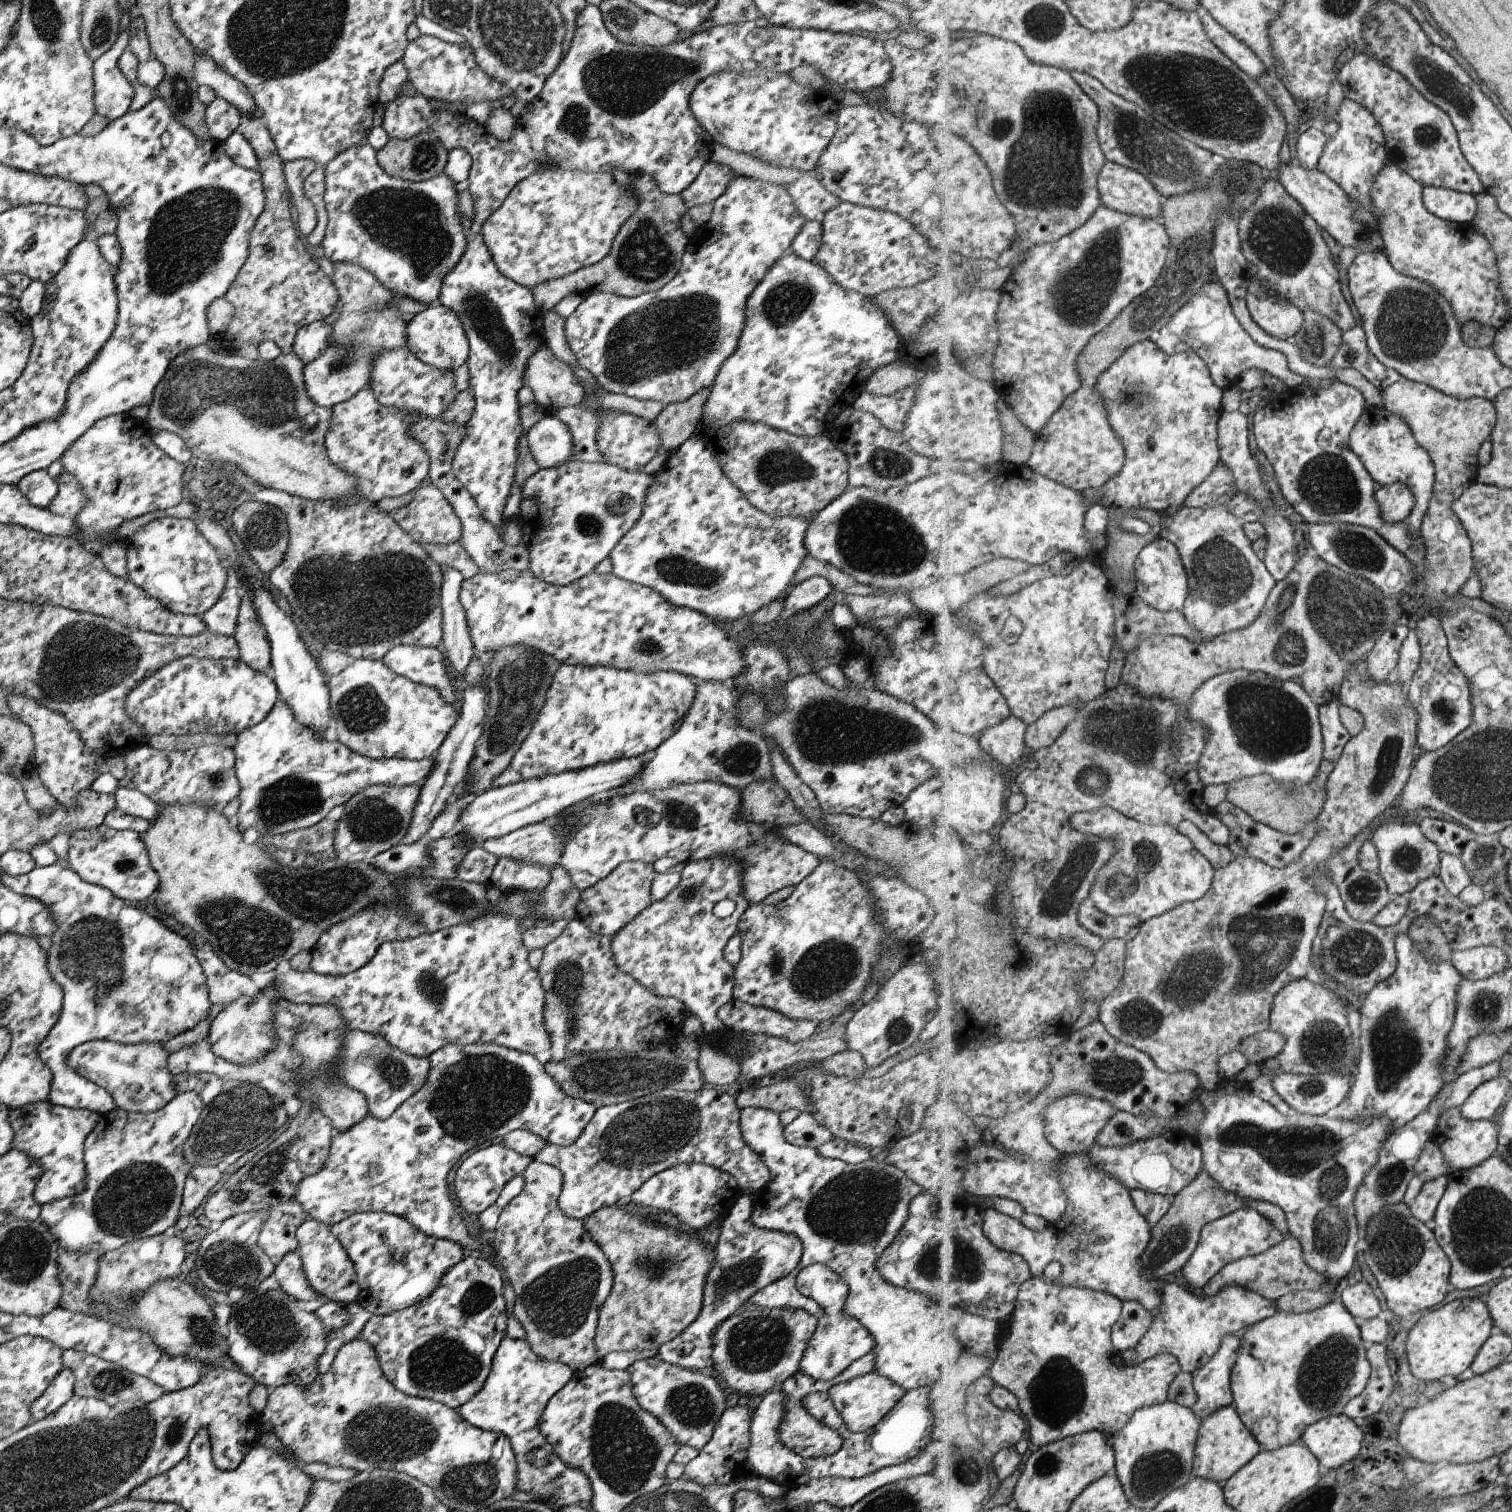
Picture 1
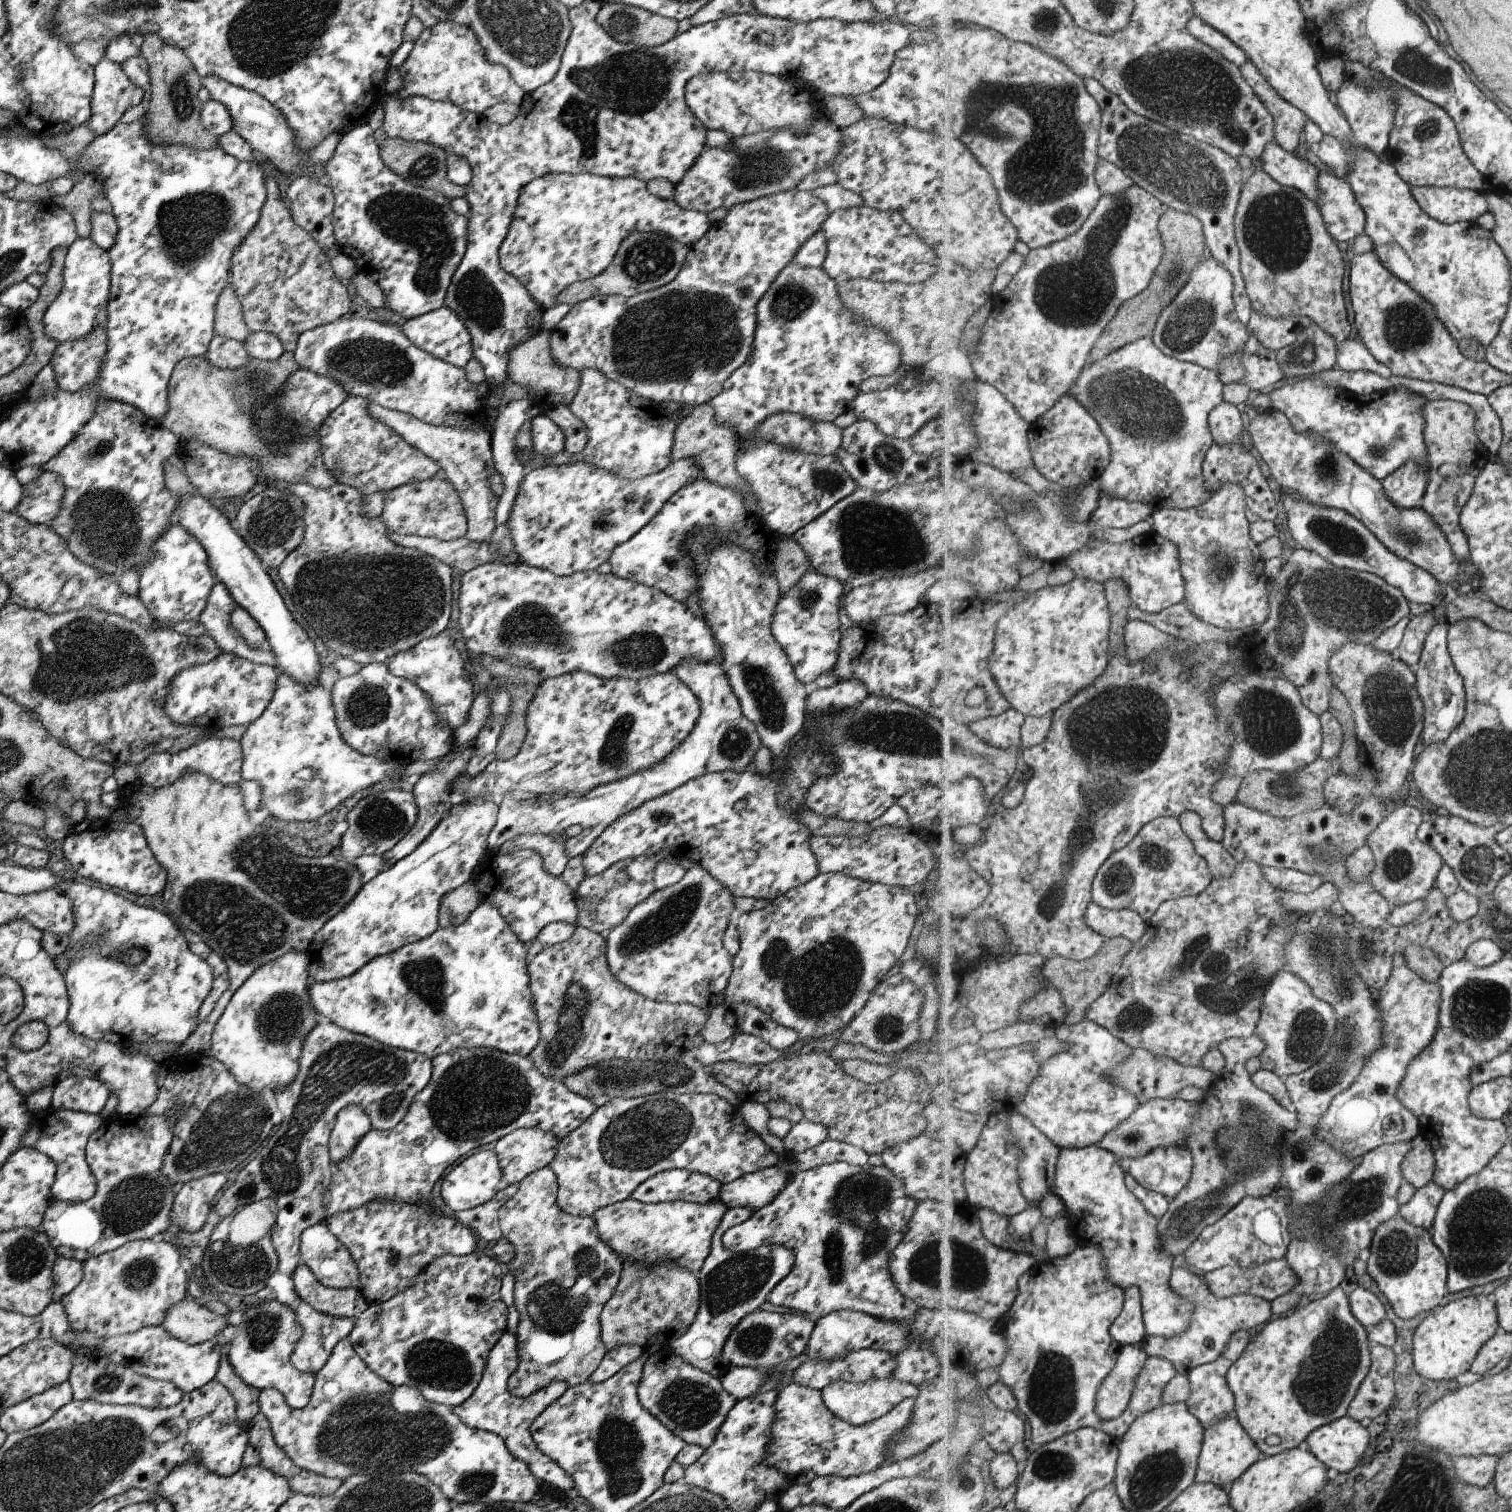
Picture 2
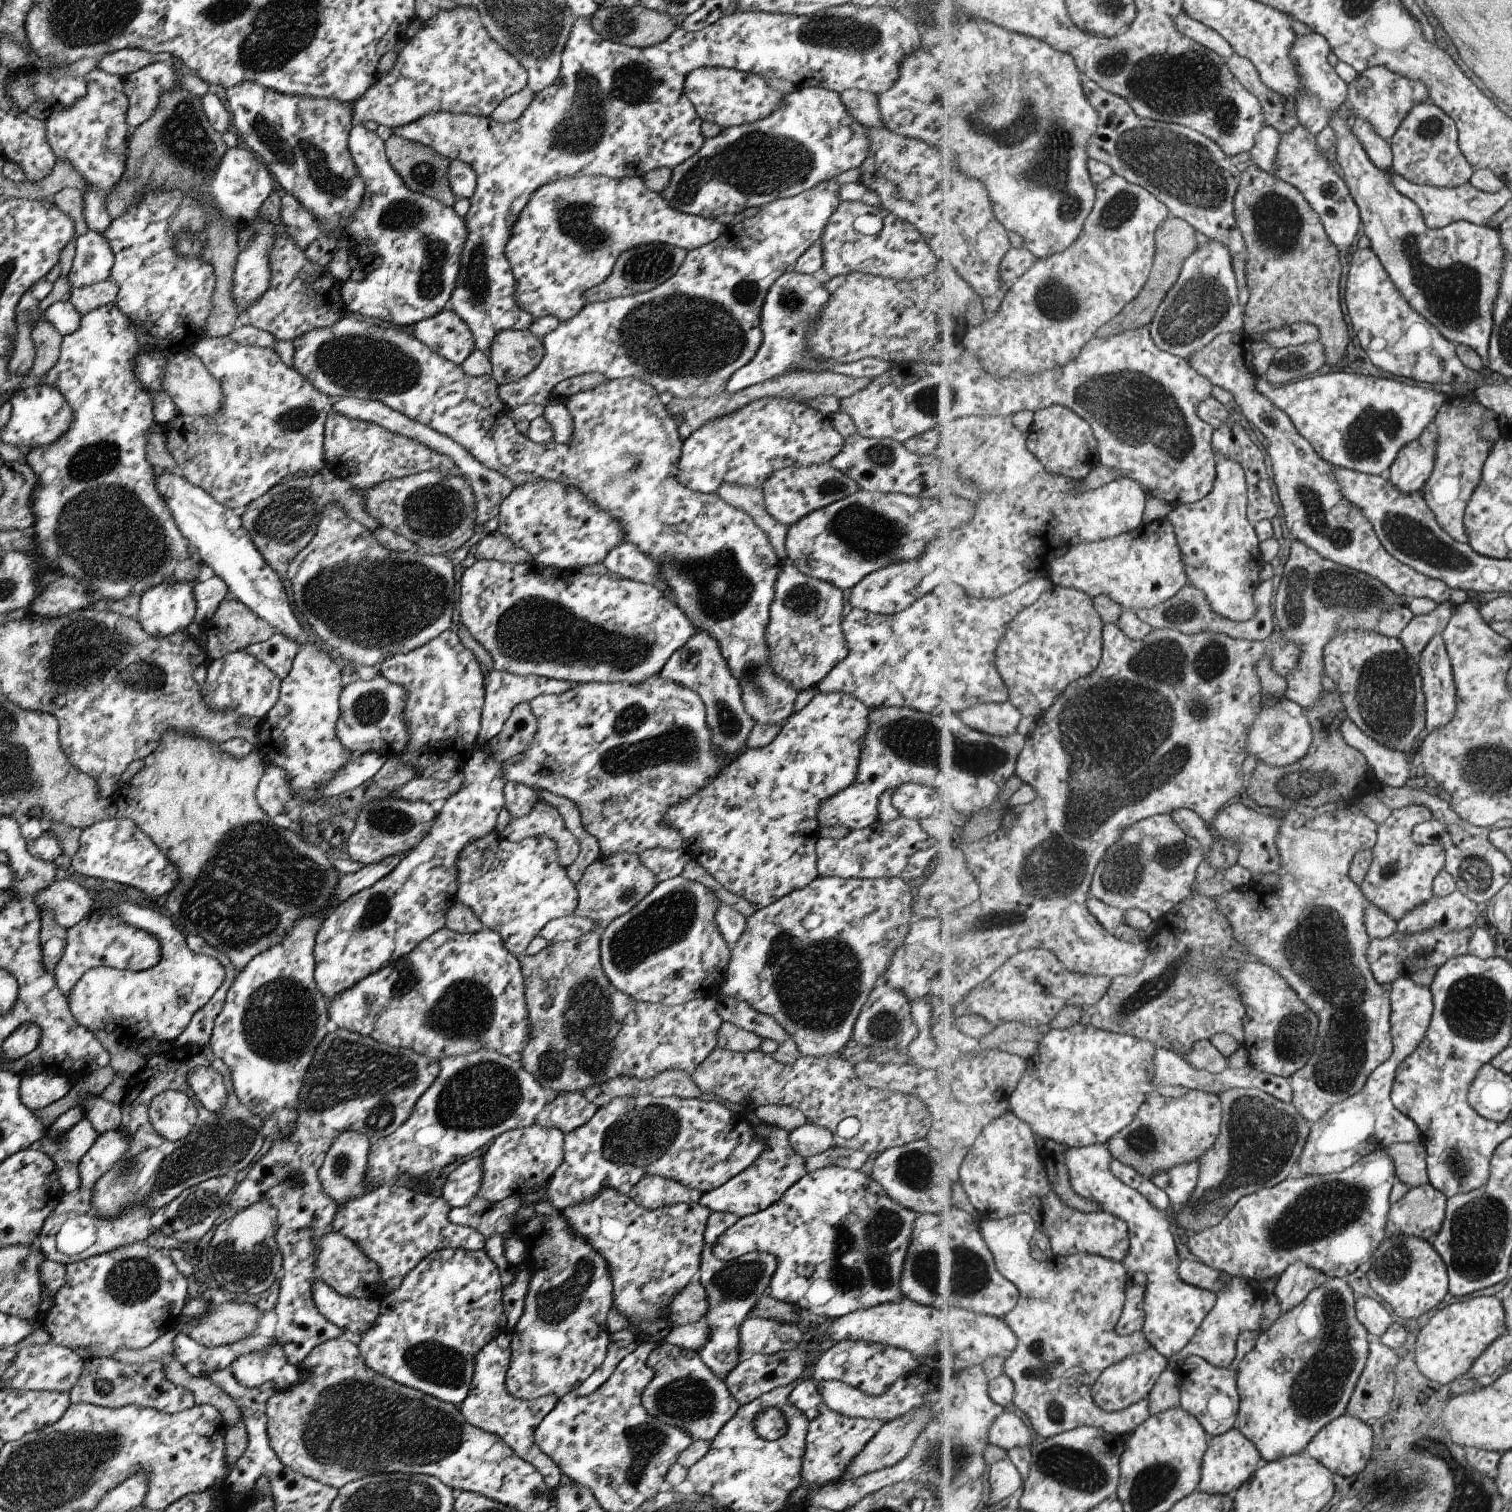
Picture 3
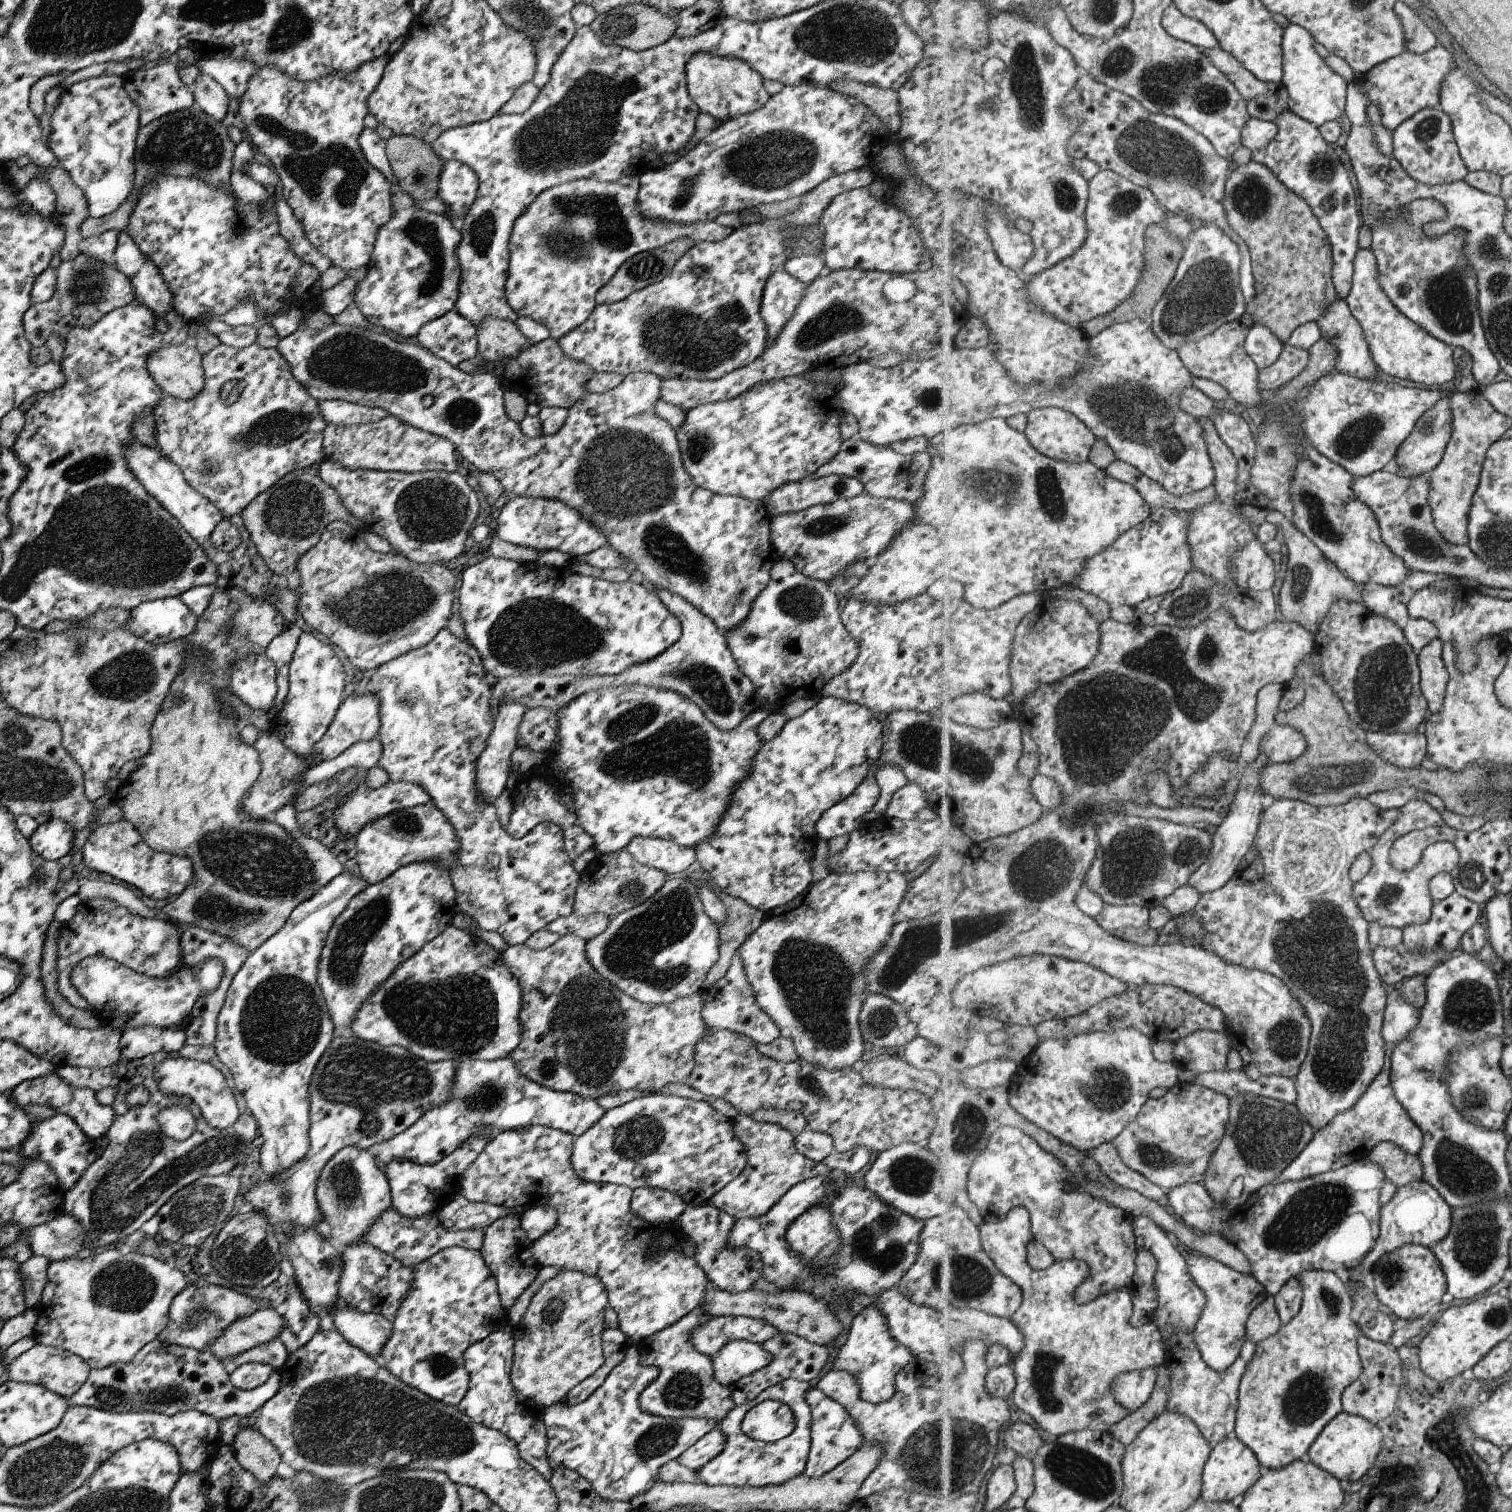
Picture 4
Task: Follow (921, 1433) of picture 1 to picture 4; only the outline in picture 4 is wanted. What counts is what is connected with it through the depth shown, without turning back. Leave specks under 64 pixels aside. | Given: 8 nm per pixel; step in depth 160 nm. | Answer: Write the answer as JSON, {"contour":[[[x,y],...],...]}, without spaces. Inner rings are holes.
{"contour":[[[817,1387],[807,1390],[805,1402],[810,1408],[810,1449],[803,1474],[807,1478],[819,1478],[849,1458],[863,1444],[864,1438],[847,1411]]]}

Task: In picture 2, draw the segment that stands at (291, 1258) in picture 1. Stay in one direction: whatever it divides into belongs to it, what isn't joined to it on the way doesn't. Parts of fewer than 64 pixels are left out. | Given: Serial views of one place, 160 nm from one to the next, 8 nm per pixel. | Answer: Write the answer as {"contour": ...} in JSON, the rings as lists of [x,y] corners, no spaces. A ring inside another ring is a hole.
{"contour":[[[297,1265],[290,1278],[301,1301],[330,1317],[354,1320],[369,1305],[356,1288],[334,1289],[319,1284],[305,1265]]]}

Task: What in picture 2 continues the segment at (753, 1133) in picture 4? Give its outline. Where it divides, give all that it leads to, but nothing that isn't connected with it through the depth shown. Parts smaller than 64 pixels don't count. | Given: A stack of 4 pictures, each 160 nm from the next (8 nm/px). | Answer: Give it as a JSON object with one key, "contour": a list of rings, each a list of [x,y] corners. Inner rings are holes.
{"contour":[[[767,1167],[723,1183],[718,1200],[727,1209],[741,1207],[759,1210],[769,1204],[788,1181],[788,1172],[781,1167]]]}

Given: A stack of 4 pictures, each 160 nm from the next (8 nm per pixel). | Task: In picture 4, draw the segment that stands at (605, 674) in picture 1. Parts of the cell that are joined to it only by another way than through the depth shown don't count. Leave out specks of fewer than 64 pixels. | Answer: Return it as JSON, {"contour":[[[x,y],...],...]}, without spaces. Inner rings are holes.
{"contour":[[[622,686],[590,690],[554,712],[558,720],[558,738],[555,739],[549,752],[553,755],[558,768],[562,770],[567,787],[571,789],[576,822],[592,838],[592,847],[597,854],[621,850],[631,838],[638,836],[667,839],[676,842],[679,846],[694,849],[701,841],[705,841],[714,833],[726,806],[730,803],[730,794],[742,779],[747,778],[750,762],[763,744],[756,728],[769,712],[762,707],[757,707],[742,718],[732,733],[727,734],[723,729],[718,729],[711,721],[708,721],[696,704],[671,691],[651,687]],[[387,781],[376,789],[370,789],[362,783],[336,804],[337,808],[333,811],[332,817],[335,828],[342,835],[355,836],[367,823],[387,816],[395,810],[419,806],[429,801],[429,795],[420,786],[411,783]]]}

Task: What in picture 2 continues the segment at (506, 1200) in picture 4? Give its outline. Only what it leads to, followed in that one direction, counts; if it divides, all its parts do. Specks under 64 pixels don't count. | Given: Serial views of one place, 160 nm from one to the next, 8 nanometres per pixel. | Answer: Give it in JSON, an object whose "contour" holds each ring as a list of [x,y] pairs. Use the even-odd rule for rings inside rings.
{"contour":[[[537,1127],[515,1129],[496,1140],[492,1150],[496,1154],[497,1164],[501,1171],[498,1190],[503,1190],[509,1185],[517,1185],[529,1173],[547,1167],[553,1160],[557,1145],[558,1140],[553,1133],[545,1132]],[[629,1197],[597,1209],[591,1218],[598,1237],[621,1261],[630,1259],[641,1267],[653,1267],[654,1263],[676,1263],[695,1274],[708,1255],[711,1235],[726,1210],[719,1201],[697,1204],[678,1200],[643,1204]]]}

